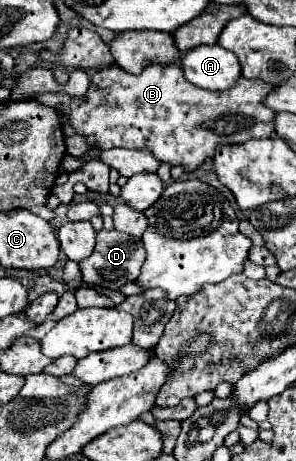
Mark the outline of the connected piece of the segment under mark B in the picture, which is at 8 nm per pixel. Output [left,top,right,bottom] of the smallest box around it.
[32,64,276,170]

